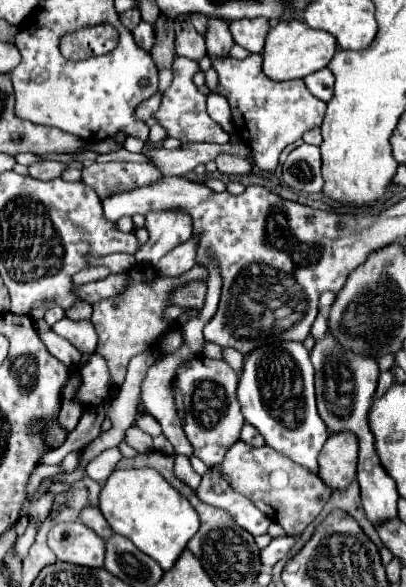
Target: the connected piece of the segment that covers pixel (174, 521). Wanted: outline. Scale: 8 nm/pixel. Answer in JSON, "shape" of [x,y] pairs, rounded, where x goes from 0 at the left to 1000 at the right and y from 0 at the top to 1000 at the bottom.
{"shape":[[[377,797],[283,801],[249,835],[244,865],[278,906],[318,917],[401,971],[426,968],[461,923],[490,903],[490,879],[480,865]]]}

